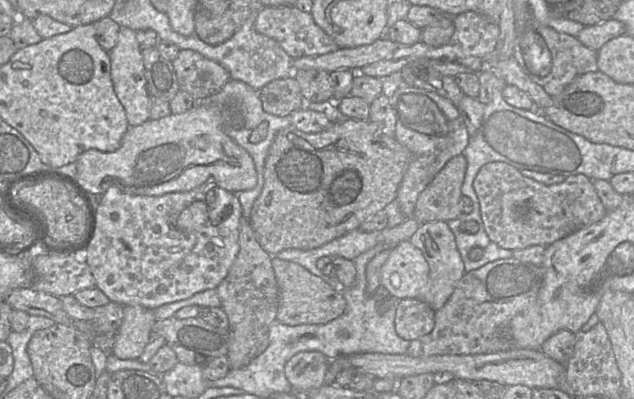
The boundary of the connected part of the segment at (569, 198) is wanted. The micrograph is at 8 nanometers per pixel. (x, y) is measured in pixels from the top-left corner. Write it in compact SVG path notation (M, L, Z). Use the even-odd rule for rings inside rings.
M490 162L478 171L473 188L488 237L504 249L549 246L601 221L608 212L598 197L592 180L585 175L568 176L560 184L547 186L524 176L510 164Z

